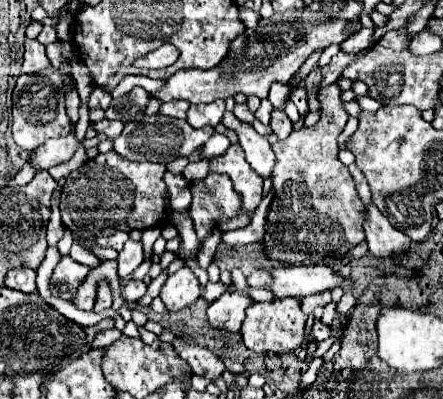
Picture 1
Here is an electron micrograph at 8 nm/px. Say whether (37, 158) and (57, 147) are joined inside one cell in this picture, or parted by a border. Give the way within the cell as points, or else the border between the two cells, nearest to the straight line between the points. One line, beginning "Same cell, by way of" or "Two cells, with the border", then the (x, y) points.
Same cell, by way of (47, 156)

